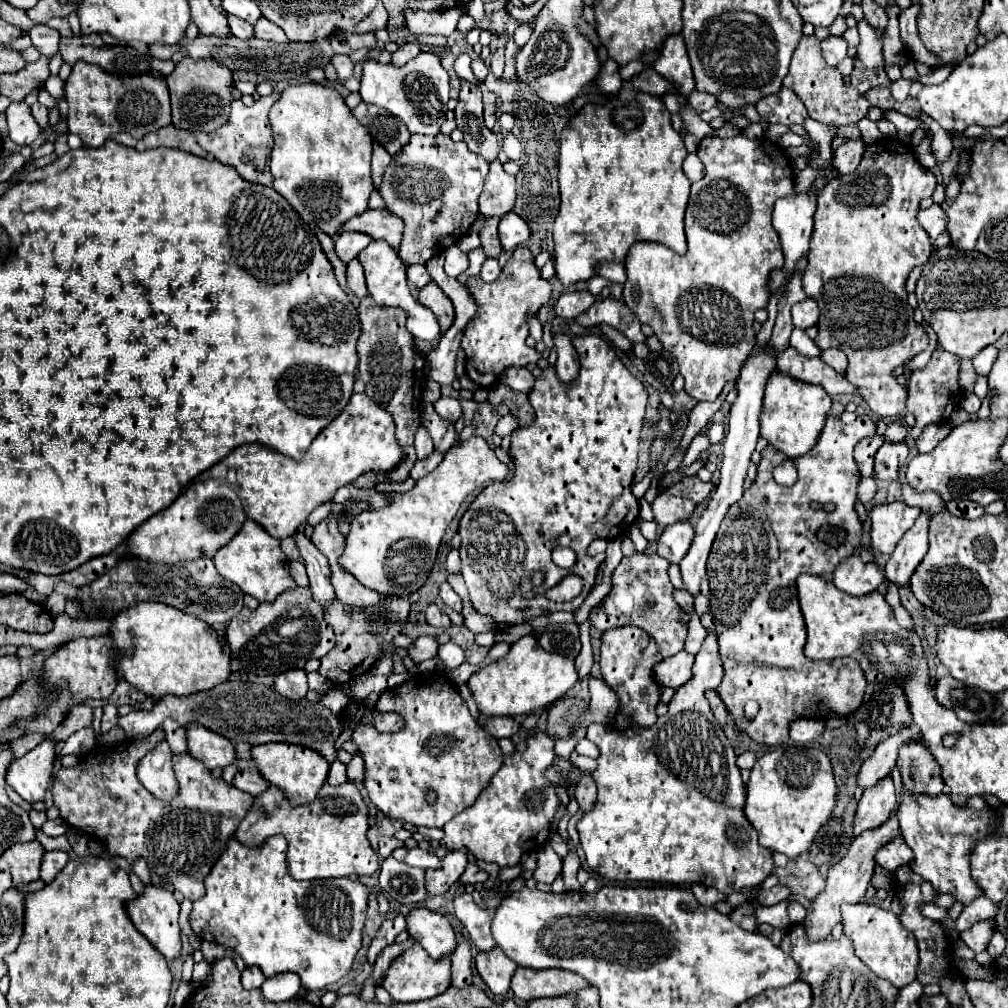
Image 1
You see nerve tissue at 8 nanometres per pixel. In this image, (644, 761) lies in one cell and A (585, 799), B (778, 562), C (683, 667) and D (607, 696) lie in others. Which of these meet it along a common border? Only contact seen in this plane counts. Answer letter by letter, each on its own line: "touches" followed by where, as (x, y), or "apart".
A: touches (596, 792)
B: touches (720, 659)
C: touches (691, 674)
D: touches (599, 722)

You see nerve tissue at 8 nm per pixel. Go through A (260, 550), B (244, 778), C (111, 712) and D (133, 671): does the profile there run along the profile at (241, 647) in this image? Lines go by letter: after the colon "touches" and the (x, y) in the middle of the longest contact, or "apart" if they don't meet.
A: touches (278, 595)
B: apart
C: apart
D: touches (229, 653)

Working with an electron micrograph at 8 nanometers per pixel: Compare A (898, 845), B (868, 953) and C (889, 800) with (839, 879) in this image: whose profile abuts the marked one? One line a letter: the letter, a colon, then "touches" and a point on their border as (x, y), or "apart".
A: touches (883, 846)
B: touches (847, 903)
C: touches (877, 826)

